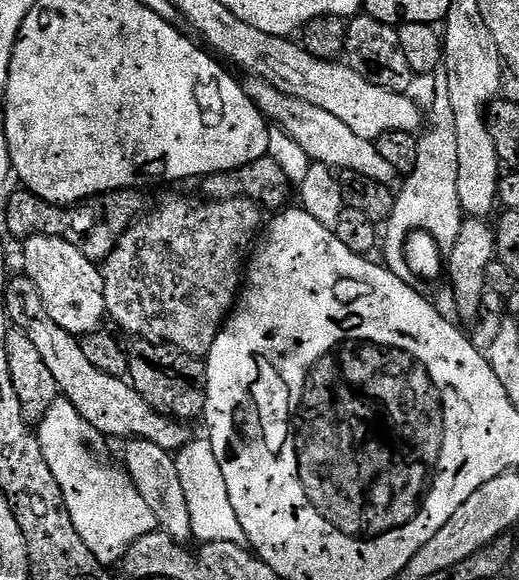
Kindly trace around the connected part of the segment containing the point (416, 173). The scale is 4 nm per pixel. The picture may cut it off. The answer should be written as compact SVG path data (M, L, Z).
M442 62L432 73L432 80L432 106L426 112L427 125L429 122L432 128L426 128L416 141L415 166L403 179L402 190L397 191L393 212L385 223L385 234L384 231L382 234L380 252L384 254L383 265L400 277L409 273L405 262L405 240L410 234L426 231L434 236L441 253L448 254L464 227L464 213L458 200L458 132L455 131L455 115L451 109L450 84Z

